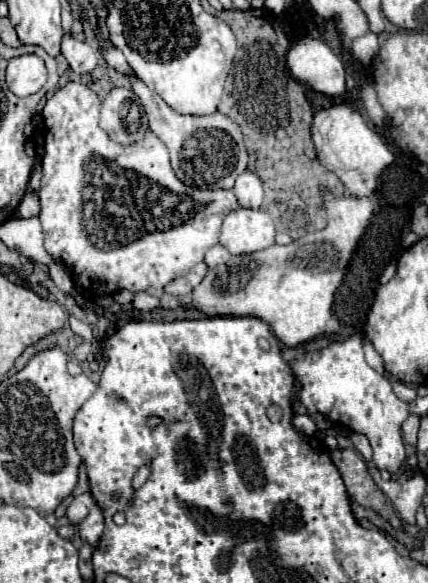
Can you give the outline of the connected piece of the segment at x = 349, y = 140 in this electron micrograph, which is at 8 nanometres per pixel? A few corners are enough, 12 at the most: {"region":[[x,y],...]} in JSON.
{"region":[[348,101],[314,115],[322,167],[372,197],[394,161]]}

